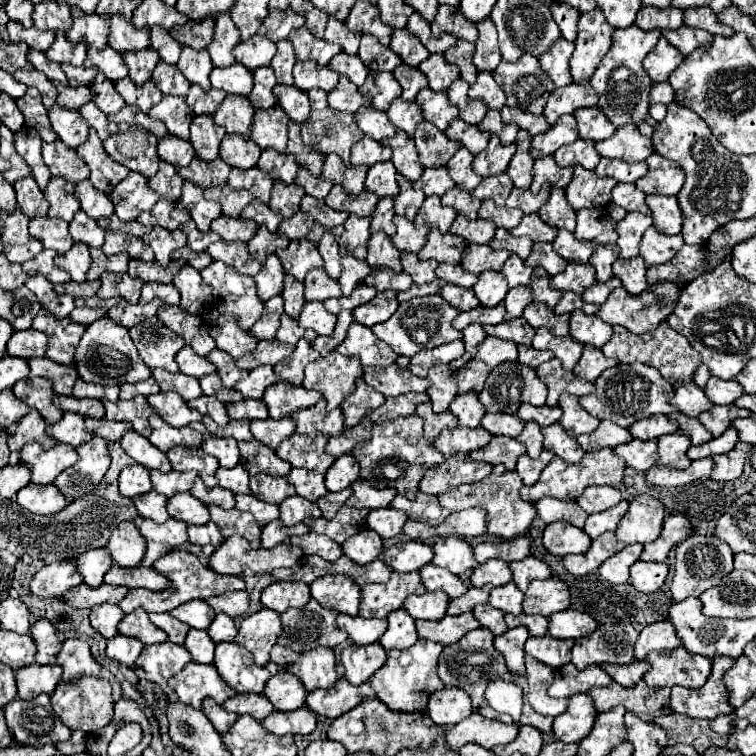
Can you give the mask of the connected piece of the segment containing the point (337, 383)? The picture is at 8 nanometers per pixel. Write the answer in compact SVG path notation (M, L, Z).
M332 351L328 357L320 357L314 363L306 365L302 387L320 391L328 401L326 409L334 411L354 391L354 383L358 377L362 377L360 361Z

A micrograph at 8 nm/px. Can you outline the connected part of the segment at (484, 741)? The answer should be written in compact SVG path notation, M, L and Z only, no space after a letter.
M472 713L458 725L450 727L446 733L446 745L454 751L460 751L462 745L478 743L486 749L492 749L494 745L506 745L518 735L518 723L504 725L500 721L492 721L482 717L480 713Z

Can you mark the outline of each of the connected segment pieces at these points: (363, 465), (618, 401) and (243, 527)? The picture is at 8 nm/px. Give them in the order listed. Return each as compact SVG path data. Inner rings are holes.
M416 415L398 417L394 421L374 425L372 439L368 443L356 445L352 455L360 463L360 477L366 483L370 483L374 489L392 487L408 499L416 497L418 483L424 477L426 469L444 461L444 455L422 437L422 419Z
M620 363L612 369L606 369L606 373L600 373L594 385L596 385L596 391L592 395L580 397L580 405L600 421L610 419L622 427L628 427L630 423L652 417L652 415L674 413L674 405L670 403L674 397L672 385L658 373L658 369L652 369L648 365Z
M210 505L208 509L210 509L210 519L220 527L220 533L224 537L240 535L252 545L252 549L260 547L260 527L250 513L244 513L238 509L224 511L216 505Z

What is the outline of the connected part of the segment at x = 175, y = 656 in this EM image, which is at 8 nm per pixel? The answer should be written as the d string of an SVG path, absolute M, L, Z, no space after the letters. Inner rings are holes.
M168 641L144 647L132 669L140 679L156 683L166 693L168 701L178 701L178 697L174 697L174 691L168 687L166 681L178 671L182 671L190 661L192 657L186 647Z

